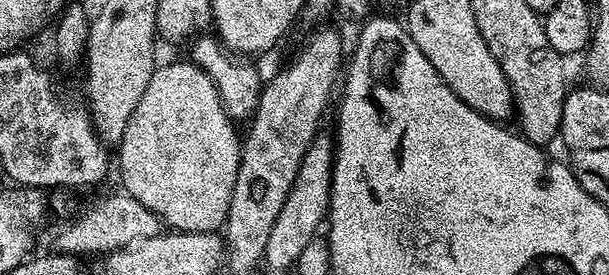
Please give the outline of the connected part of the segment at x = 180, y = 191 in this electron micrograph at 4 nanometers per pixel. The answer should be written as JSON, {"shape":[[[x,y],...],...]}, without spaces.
{"shape":[[[193,61],[166,63],[152,73],[140,105],[116,147],[125,194],[140,201],[167,228],[205,235],[225,224],[236,173],[242,160],[240,131],[230,118],[216,85]]]}

